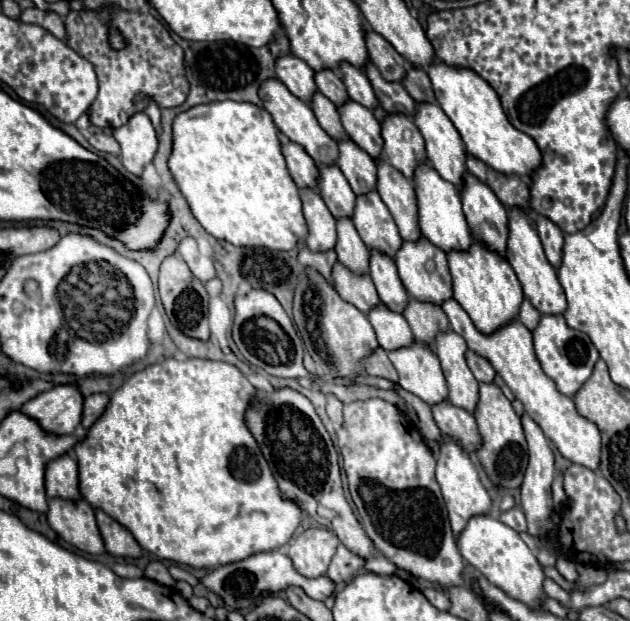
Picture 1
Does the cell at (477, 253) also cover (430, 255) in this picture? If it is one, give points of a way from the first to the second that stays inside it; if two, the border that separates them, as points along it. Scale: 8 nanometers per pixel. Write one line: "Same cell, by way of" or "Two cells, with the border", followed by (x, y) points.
Two cells, with the border (447, 253), (448, 268), (450, 271), (450, 276), (452, 277), (453, 297)

